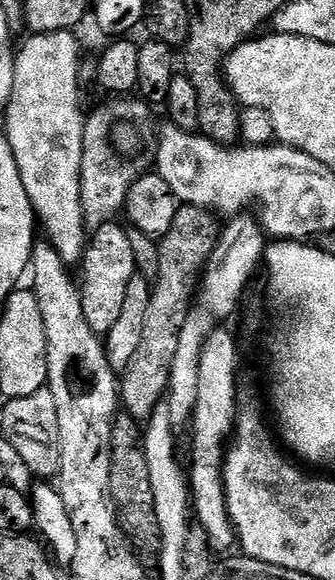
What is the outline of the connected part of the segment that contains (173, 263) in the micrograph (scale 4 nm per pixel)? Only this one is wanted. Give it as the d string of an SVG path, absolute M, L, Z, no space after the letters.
M180 204L173 227L169 227L169 235L159 241L161 271L151 287L145 331L141 331L141 343L119 381L122 408L126 416L135 421L146 423L154 415L155 408L164 404L167 389L171 386L171 368L173 358L177 356L177 343L181 343L181 327L185 327L192 310L191 296L196 296L197 282L217 247L220 232L220 218L210 209Z

